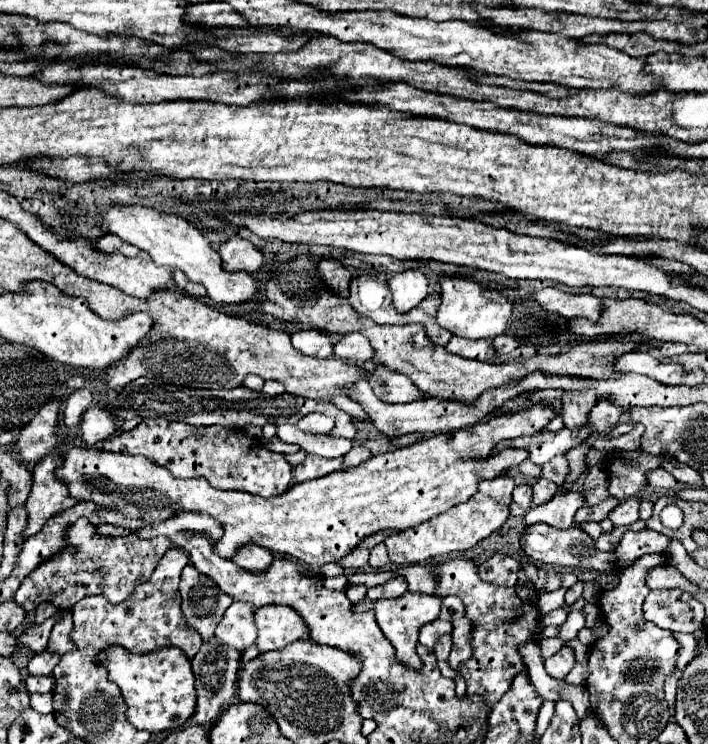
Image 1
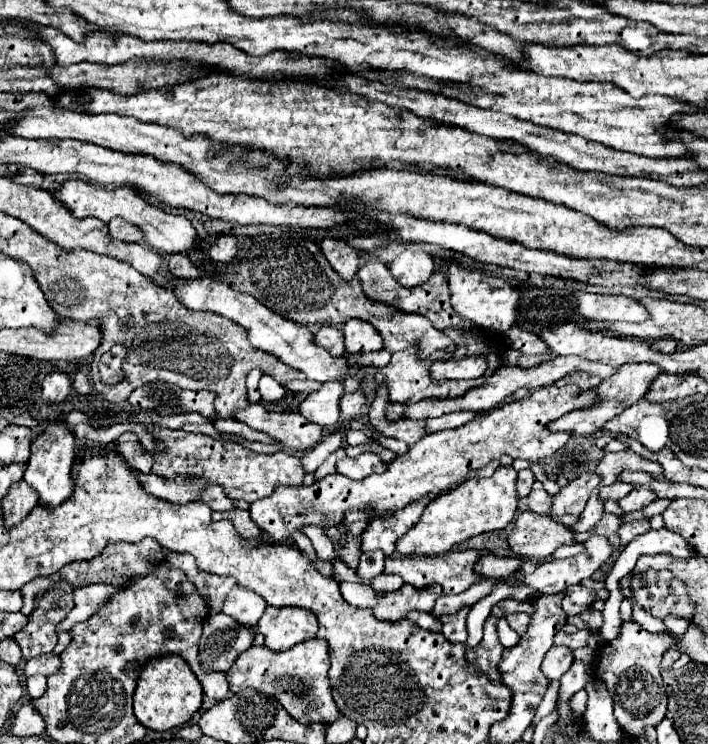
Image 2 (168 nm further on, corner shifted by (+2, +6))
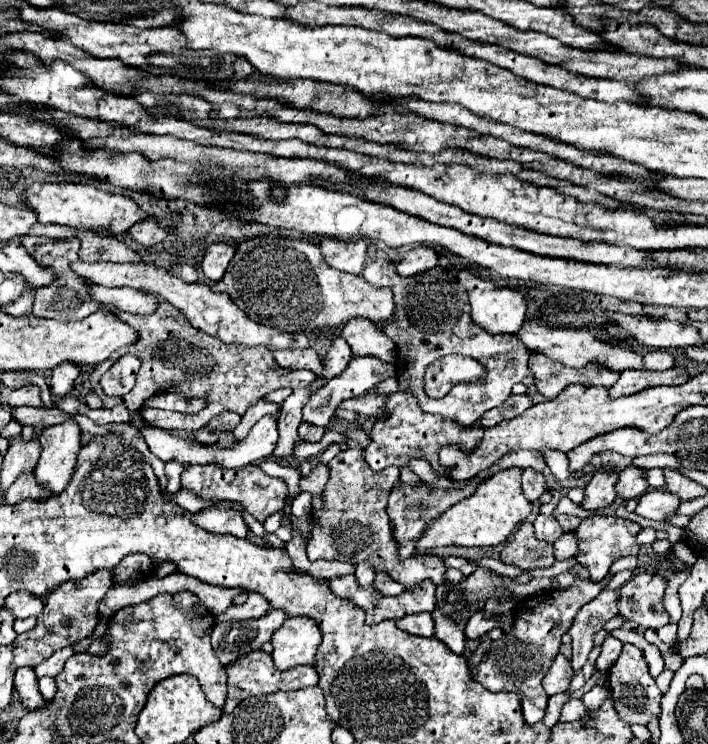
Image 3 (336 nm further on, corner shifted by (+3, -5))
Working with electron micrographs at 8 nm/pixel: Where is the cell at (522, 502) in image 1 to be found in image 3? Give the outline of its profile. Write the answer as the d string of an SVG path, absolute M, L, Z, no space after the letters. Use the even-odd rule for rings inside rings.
M533 468L523 472L523 494L527 496L527 500L535 502L541 498L541 494L547 490L547 482L543 472L537 472Z

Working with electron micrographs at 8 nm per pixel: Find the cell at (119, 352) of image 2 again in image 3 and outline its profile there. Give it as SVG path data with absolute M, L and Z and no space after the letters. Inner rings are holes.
M123 356L119 358L111 368L109 372L103 374L101 378L101 386L103 390L109 394L109 396L123 396L125 390L131 390L133 388L133 382L135 382L135 374L141 366L141 360L137 356Z

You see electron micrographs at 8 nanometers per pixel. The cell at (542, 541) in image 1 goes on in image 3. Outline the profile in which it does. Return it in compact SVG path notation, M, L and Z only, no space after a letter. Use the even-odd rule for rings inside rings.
M525 522L519 530L505 542L501 550L501 562L513 564L521 570L535 570L535 568L549 568L553 566L553 544L539 540L533 532L533 524Z

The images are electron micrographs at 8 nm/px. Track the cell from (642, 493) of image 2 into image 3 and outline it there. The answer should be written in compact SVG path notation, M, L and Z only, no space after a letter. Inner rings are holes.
M651 490L639 498L635 514L649 520L665 520L677 512L679 504L681 504L679 496L673 496L667 490Z

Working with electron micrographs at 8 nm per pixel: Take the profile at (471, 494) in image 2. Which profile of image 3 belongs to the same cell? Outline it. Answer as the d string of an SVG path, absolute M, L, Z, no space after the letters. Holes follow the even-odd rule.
M521 468L499 472L489 480L481 482L473 496L461 500L449 508L439 520L429 524L425 536L417 542L417 552L427 554L437 546L499 546L503 544L531 514L533 504L523 496L521 490Z

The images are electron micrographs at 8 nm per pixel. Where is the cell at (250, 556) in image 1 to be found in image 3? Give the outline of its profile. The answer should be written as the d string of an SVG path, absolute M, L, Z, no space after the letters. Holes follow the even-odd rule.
M205 508L193 516L193 524L201 526L207 532L233 534L237 538L247 538L249 534L249 528L243 522L241 514L233 508Z

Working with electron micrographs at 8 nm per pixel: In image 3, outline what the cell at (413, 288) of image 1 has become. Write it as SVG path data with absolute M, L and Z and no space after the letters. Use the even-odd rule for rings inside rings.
M415 246L409 252L405 252L405 256L401 258L401 262L397 264L397 272L401 276L413 276L413 274L421 274L429 268L433 268L439 262L439 252L435 250L435 246Z

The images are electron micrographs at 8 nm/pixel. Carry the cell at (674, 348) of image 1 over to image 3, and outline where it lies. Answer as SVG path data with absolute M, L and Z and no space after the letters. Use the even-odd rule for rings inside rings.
M655 350L655 352L645 354L643 366L645 370L669 370L675 366L675 358L667 350Z

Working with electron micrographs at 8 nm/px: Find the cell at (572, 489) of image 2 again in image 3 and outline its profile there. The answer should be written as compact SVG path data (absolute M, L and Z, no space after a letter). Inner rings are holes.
M607 466L607 468L595 472L591 482L585 488L587 496L585 496L585 502L581 504L581 508L597 510L597 508L611 504L617 498L617 492L615 492L617 478L619 478L619 472L617 472L615 466Z

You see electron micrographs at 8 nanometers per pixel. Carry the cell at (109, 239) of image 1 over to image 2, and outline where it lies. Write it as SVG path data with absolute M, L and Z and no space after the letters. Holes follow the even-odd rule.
M112 219L108 223L110 229L110 237L118 239L118 241L126 241L126 243L140 243L142 241L142 233L138 233L138 227L124 221L124 219Z

